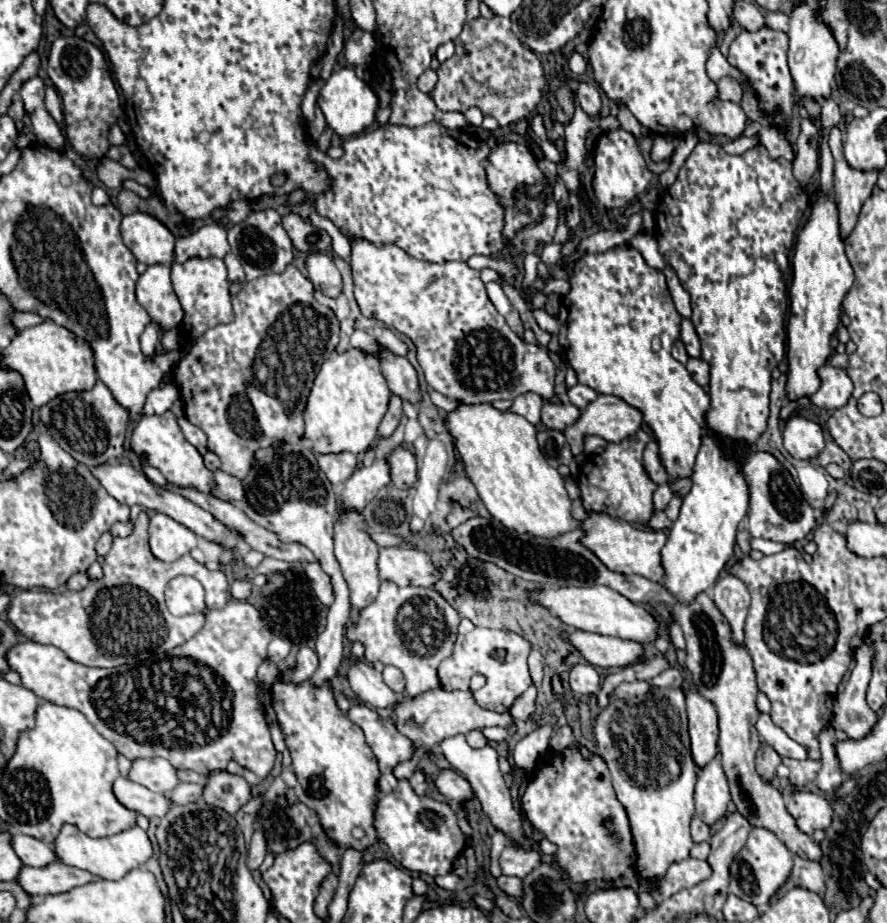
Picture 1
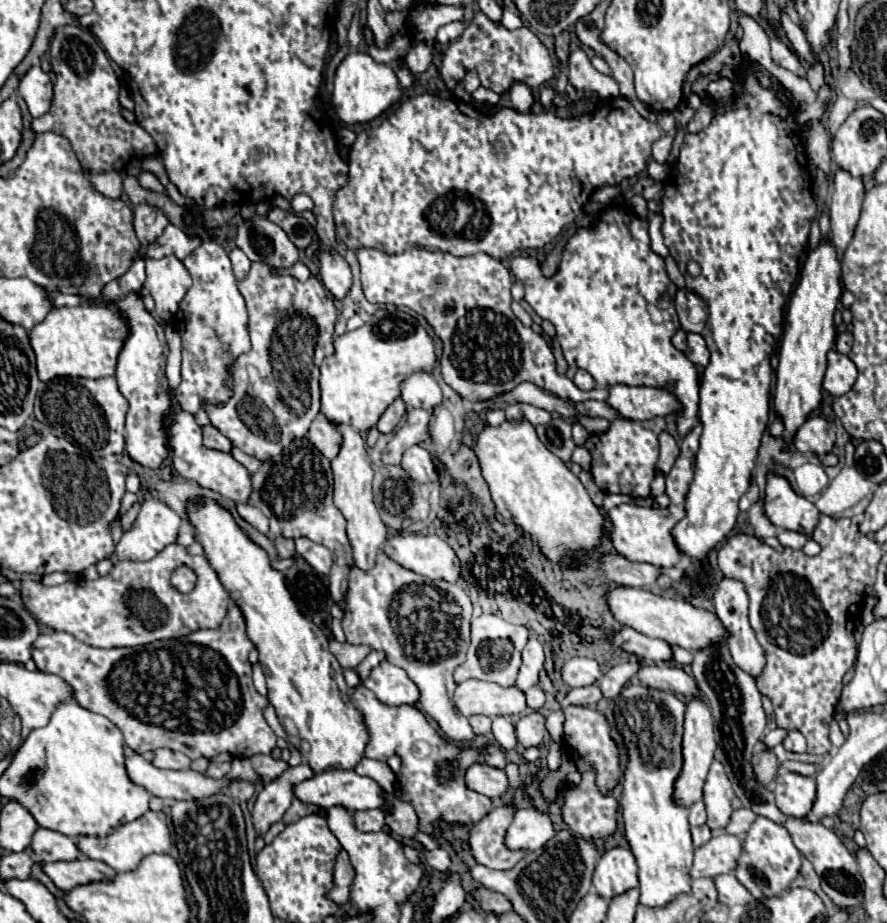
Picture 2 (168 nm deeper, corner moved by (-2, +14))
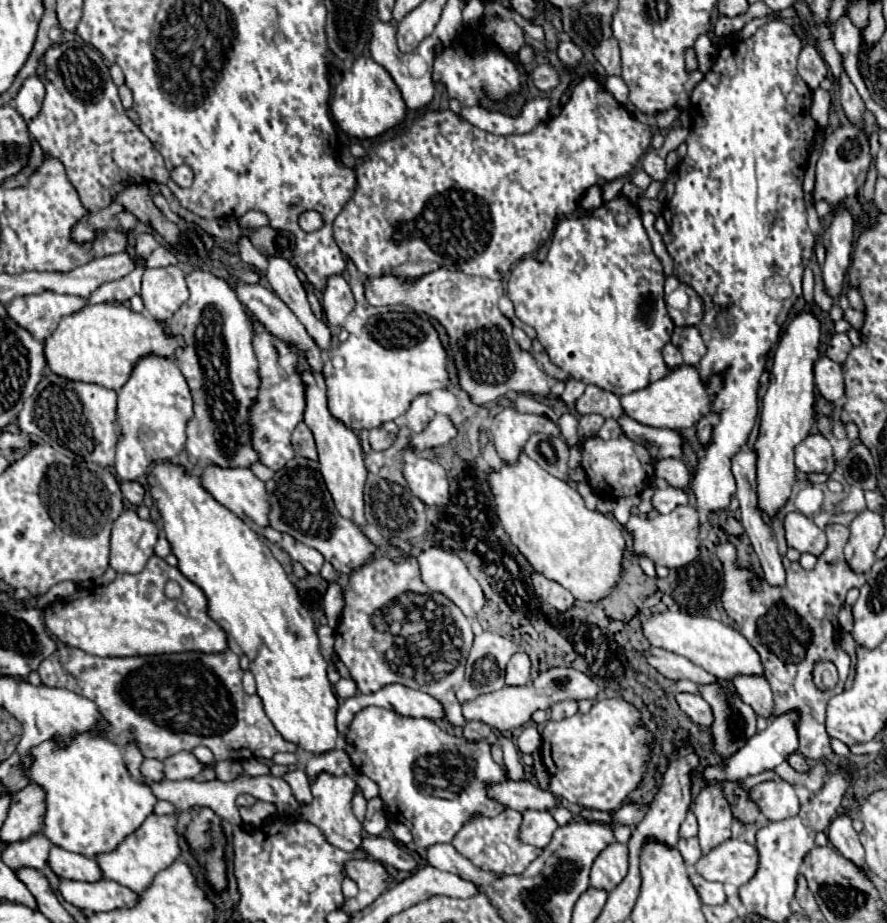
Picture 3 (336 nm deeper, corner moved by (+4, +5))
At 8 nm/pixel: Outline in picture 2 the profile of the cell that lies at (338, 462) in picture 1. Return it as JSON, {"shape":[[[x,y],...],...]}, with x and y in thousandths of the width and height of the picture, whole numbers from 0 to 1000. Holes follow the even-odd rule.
{"shape":[[[360,449],[348,468],[346,468],[348,479],[353,479],[353,483],[366,494],[366,496],[378,496],[384,483],[384,470],[369,457],[369,453],[364,453],[364,449]]]}

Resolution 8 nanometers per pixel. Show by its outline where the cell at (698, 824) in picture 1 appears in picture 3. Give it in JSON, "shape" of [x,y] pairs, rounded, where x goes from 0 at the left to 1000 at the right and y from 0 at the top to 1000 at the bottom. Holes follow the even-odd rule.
{"shape":[[[777,879],[777,881],[775,881],[775,887],[768,892],[766,905],[772,907],[772,909],[786,905],[786,887],[784,887],[784,881],[781,881],[781,879]]]}

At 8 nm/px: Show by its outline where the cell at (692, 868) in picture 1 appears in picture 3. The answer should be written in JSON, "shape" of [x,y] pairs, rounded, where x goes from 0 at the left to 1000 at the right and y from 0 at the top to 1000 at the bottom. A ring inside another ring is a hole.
{"shape":[[[820,909],[784,935],[784,946],[797,954],[824,957],[835,961],[851,948],[853,922],[835,909]]]}

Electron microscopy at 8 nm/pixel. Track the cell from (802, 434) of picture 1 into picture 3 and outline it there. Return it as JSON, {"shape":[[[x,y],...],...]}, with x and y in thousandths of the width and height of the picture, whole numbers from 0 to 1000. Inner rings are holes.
{"shape":[[[912,471],[896,484],[896,504],[905,512],[937,512],[941,506],[939,486],[926,471]]]}

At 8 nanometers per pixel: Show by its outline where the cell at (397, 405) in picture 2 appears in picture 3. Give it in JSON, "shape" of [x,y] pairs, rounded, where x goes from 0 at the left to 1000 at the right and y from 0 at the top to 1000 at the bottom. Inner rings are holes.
{"shape":[[[439,456],[439,458],[432,458],[430,463],[423,463],[416,467],[416,480],[423,489],[432,489],[436,484],[443,482],[445,473],[448,473],[448,467],[450,463],[445,460],[445,456]]]}

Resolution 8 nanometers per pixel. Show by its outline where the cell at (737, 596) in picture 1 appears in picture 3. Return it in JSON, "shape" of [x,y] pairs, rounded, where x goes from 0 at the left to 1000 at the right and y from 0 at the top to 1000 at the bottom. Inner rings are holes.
{"shape":[[[829,731],[824,740],[829,742],[833,755],[842,764],[847,764],[853,775],[860,775],[867,779],[869,766],[871,766],[871,753],[860,731]]]}

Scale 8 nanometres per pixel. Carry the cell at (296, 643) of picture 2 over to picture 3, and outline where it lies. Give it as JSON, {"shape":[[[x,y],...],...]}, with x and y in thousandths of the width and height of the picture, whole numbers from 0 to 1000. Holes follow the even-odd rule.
{"shape":[[[188,499],[172,502],[168,510],[168,528],[184,560],[184,575],[195,593],[195,601],[202,606],[202,619],[231,640],[236,651],[236,666],[267,694],[272,705],[281,712],[281,727],[287,731],[290,753],[294,755],[308,788],[319,796],[321,803],[333,805],[346,816],[362,818],[375,814],[382,798],[378,781],[382,762],[375,742],[369,736],[371,720],[362,710],[355,675],[348,662],[337,651],[335,638],[326,629],[315,608],[294,586],[294,580],[281,573],[256,549],[245,545],[233,532],[229,532],[224,517],[209,512],[202,504],[193,504]]]}

